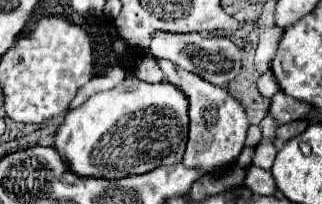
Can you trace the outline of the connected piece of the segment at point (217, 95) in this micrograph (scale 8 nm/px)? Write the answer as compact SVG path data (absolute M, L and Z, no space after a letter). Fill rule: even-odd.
M157 60L157 64L163 70L165 80L175 84L177 88L181 88L189 98L191 124L189 124L189 142L187 142L183 164L189 168L201 170L205 174L233 164L245 146L245 134L249 128L243 106L225 88L213 86L213 84L205 82L203 78L175 66L169 60Z

